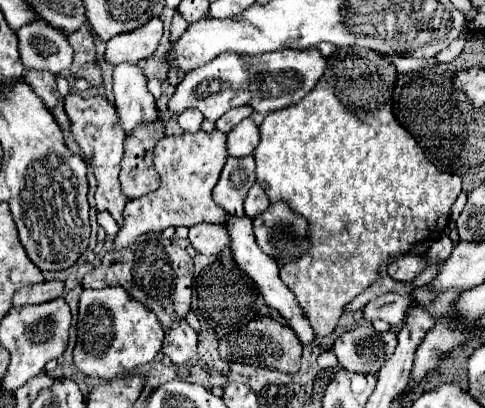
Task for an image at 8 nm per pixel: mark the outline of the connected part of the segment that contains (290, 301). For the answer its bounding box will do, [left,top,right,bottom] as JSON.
[226,216,314,346]

